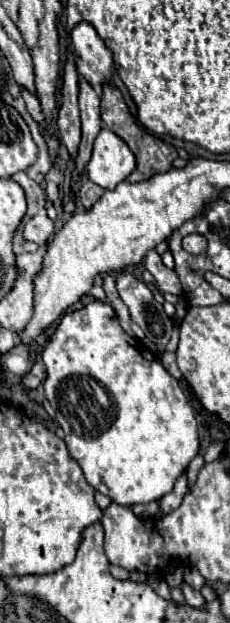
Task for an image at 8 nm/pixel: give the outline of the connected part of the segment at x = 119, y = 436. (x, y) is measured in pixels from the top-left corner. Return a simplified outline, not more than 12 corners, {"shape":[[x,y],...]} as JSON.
{"shape":[[93,301],[43,349],[87,483],[159,501],[199,451],[159,357]]}

